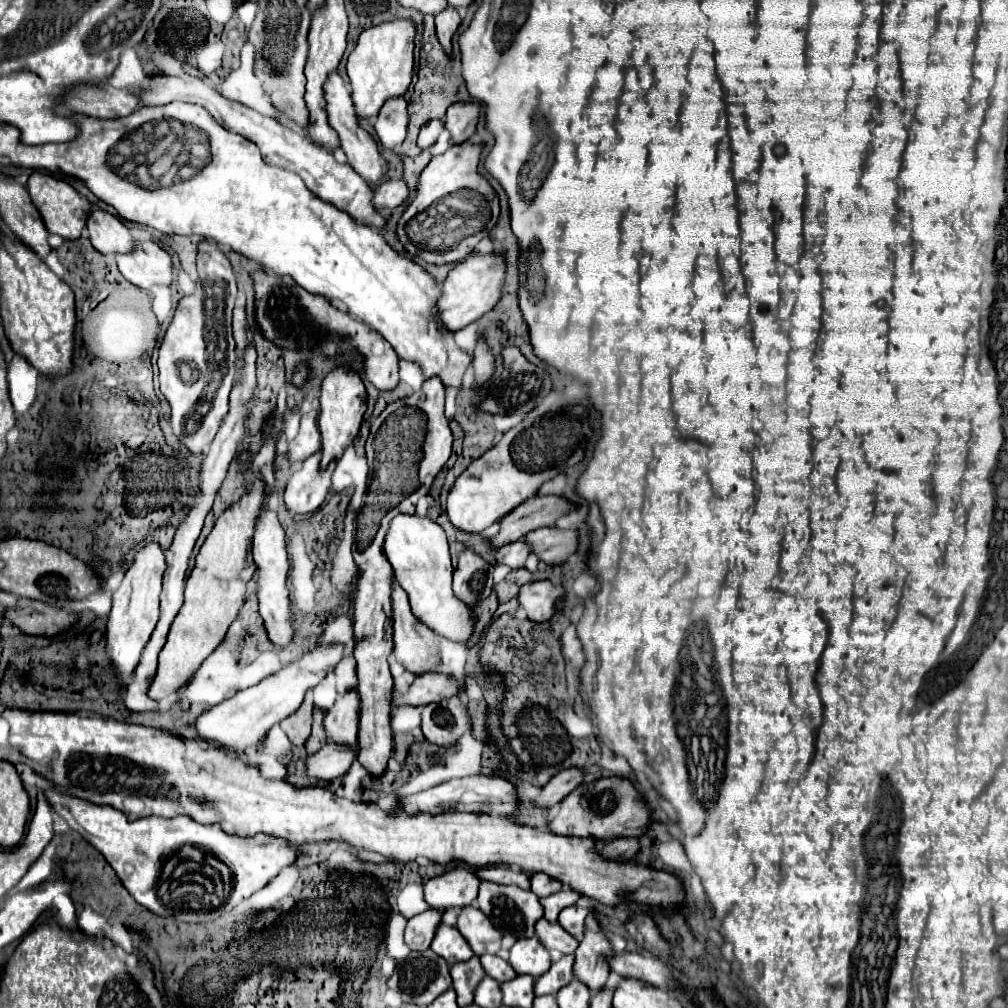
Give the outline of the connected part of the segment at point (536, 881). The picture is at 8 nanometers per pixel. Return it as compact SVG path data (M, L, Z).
M534 872L532 878L530 878L530 882L532 882L532 892L536 892L538 898L544 898L548 894L554 894L554 892L558 892L562 888L562 884L558 880L550 878L544 872Z

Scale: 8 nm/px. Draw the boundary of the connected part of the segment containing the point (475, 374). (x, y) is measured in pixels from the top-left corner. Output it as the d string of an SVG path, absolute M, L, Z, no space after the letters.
M480 340L476 350L474 350L474 362L468 367L463 376L462 387L470 388L473 383L476 386L482 386L484 382L490 380L492 372L494 372L494 358L492 358L488 346Z

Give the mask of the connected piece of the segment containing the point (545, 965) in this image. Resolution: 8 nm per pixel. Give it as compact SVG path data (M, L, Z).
M536 936L522 938L510 948L510 966L516 974L530 974L534 978L542 976L550 968L548 950L540 944Z

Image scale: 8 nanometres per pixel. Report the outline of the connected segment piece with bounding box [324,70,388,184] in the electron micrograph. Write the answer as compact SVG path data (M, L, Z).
M334 70L328 76L328 82L324 86L324 100L326 100L326 110L328 110L328 124L336 130L338 138L340 138L340 146L348 156L348 164L370 184L376 184L388 170L386 160L380 156L378 152L378 144L374 142L374 138L360 128L356 114L354 114L354 106L352 106L352 98L350 98L350 90L344 84L344 80L340 78L340 74Z

